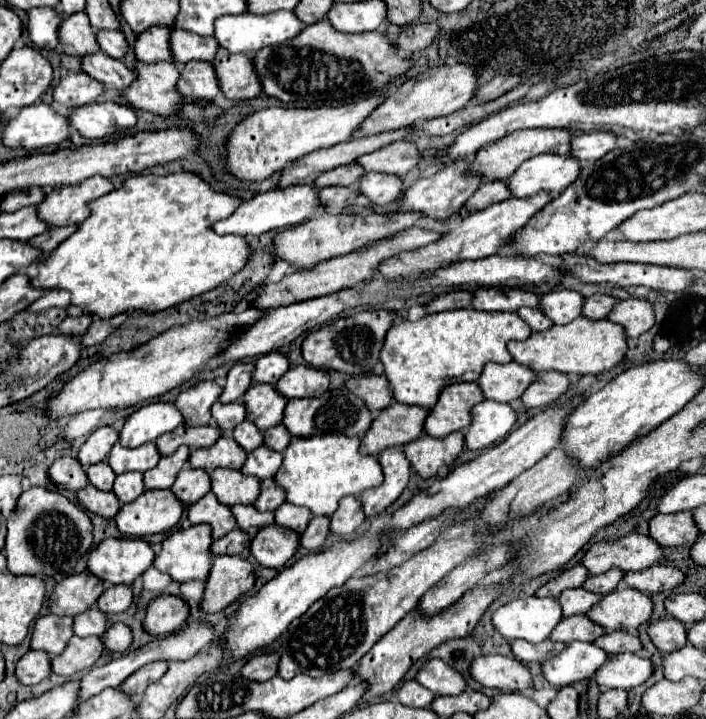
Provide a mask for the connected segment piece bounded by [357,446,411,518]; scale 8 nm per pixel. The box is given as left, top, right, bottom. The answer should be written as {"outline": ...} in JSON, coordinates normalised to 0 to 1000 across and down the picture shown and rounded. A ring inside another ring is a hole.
{"outline":[[[565,620],[548,623],[534,634],[534,640],[542,651],[542,662],[545,662],[542,673],[528,682],[517,682],[511,684],[511,690],[506,690],[511,695],[511,704],[520,720],[534,718],[568,690],[568,684],[579,670],[579,656],[582,656],[579,643]]]}

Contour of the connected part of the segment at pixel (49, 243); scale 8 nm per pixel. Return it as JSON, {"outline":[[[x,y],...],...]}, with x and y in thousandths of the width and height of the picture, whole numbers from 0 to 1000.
{"outline":[[[106,312],[103,314],[89,314],[89,317],[72,317],[72,320],[50,328],[50,331],[44,331],[41,337],[47,337],[47,342],[58,345],[64,353],[72,353],[92,331],[98,331],[106,323],[106,317],[109,317]]]}

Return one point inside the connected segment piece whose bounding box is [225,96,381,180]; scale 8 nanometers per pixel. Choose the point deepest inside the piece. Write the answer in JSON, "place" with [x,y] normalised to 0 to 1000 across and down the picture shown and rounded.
{"place":[373,199]}

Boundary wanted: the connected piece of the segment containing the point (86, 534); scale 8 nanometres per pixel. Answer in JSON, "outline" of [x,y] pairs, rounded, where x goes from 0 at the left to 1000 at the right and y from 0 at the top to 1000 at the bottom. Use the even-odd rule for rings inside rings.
{"outline":[[[55,676],[41,679],[24,695],[21,709],[10,723],[10,745],[4,771],[10,776],[13,796],[30,798],[101,798],[106,784],[120,776],[132,759],[132,732],[123,712],[95,695],[89,687],[64,682]]]}

